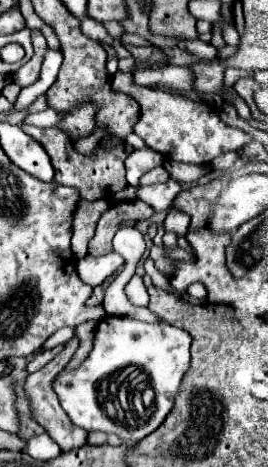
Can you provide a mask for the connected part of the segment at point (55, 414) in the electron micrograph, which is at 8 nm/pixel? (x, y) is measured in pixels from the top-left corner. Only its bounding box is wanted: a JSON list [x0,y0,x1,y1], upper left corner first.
[24,338,88,450]

